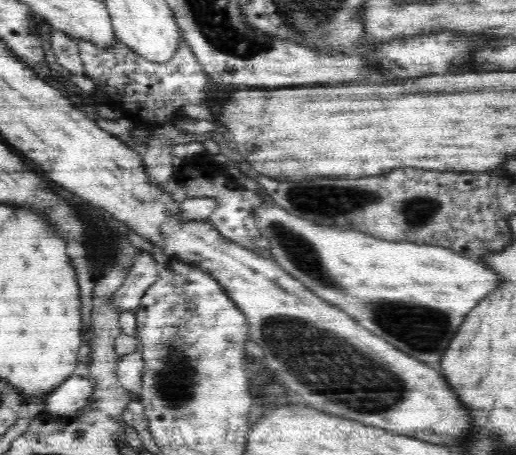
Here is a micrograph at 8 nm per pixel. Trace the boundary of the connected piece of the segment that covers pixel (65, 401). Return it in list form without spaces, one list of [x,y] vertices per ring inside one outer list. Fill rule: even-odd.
[[[71,376],[57,387],[57,390],[51,391],[51,395],[44,398],[45,413],[51,415],[73,415],[77,411],[84,409],[87,404],[88,397],[91,396],[91,391],[94,389],[94,382],[91,378],[85,379],[84,377]]]

